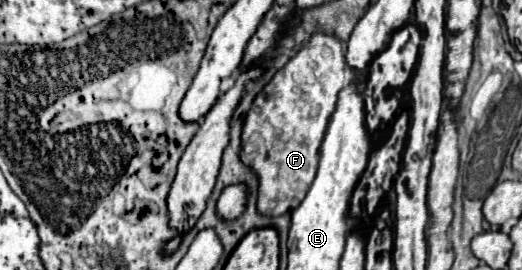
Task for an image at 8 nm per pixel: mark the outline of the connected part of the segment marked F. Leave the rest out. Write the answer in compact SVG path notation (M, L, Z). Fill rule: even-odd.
M312 34L312 38L300 48L300 52L274 74L270 84L264 88L262 96L256 96L254 106L246 114L246 124L242 132L242 150L240 158L246 166L250 166L260 176L258 188L258 212L264 216L280 216L300 200L304 200L304 192L308 192L308 184L312 184L316 176L318 150L328 126L332 112L336 110L338 92L348 84L346 78L346 60L344 60L344 44L328 34Z

